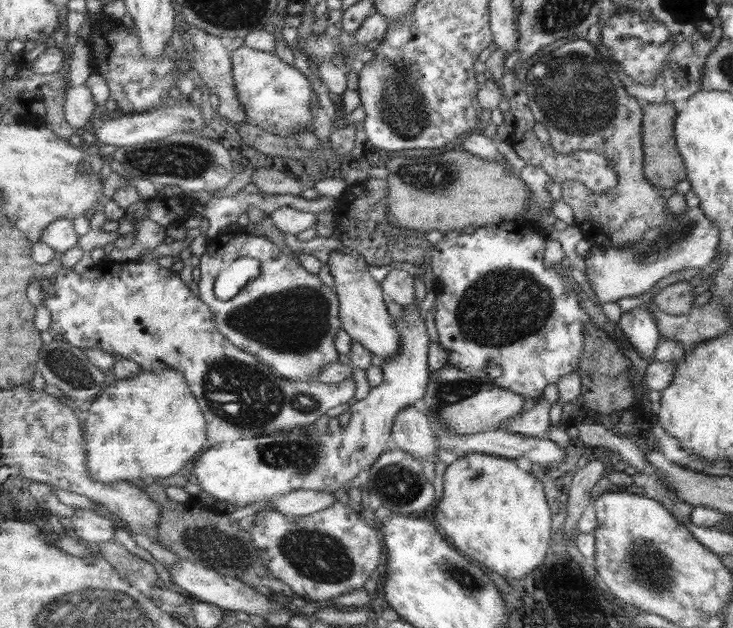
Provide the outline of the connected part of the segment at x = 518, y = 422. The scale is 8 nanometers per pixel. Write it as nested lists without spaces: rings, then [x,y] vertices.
[[[540,398],[530,410],[523,410],[518,416],[507,421],[503,428],[509,432],[517,432],[517,434],[525,436],[547,439],[547,428],[550,426],[549,408],[547,400]]]

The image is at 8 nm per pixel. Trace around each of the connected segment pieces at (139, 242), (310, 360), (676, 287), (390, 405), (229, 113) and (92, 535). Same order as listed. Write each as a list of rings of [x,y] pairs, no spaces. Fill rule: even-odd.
[[[149,217],[136,221],[137,234],[134,244],[125,249],[113,249],[106,256],[115,262],[131,261],[139,258],[143,251],[149,251],[163,243],[165,240],[165,227]]]
[[[243,229],[223,232],[217,236],[217,244],[211,244],[209,252],[201,258],[201,274],[197,292],[204,302],[212,309],[215,323],[222,330],[222,334],[231,340],[232,344],[243,351],[257,356],[263,364],[275,368],[283,378],[299,380],[303,385],[316,385],[319,383],[321,372],[333,364],[339,362],[341,353],[336,348],[336,339],[343,329],[341,322],[341,301],[335,288],[329,288],[323,284],[323,280],[317,274],[311,274],[303,268],[303,264],[291,254],[283,252],[281,246],[271,242],[265,236],[256,236],[247,233]],[[243,257],[257,258],[263,264],[259,278],[247,284],[241,293],[232,300],[220,300],[215,293],[215,284],[220,272],[230,268],[233,260]]]
[[[677,282],[655,294],[651,304],[667,315],[687,315],[692,307],[691,291],[689,282]]]
[[[417,303],[403,308],[404,317],[394,320],[395,325],[398,326],[399,331],[402,333],[402,351],[399,352],[399,356],[383,361],[383,375],[385,375],[383,382],[379,386],[371,388],[368,395],[363,400],[357,401],[351,407],[352,418],[346,427],[339,425],[339,418],[329,418],[329,416],[325,414],[309,426],[297,427],[297,429],[289,431],[277,431],[272,435],[263,435],[252,439],[239,439],[236,441],[227,441],[222,443],[210,443],[208,448],[194,461],[195,470],[193,471],[195,471],[195,475],[197,475],[197,478],[199,479],[199,486],[201,486],[205,492],[210,494],[215,499],[218,499],[219,501],[225,500],[225,502],[230,502],[237,507],[249,506],[249,504],[253,504],[253,502],[273,500],[273,498],[279,498],[279,496],[289,494],[289,492],[295,492],[295,490],[317,490],[319,492],[333,493],[334,490],[350,488],[349,486],[351,486],[351,480],[355,480],[361,472],[367,473],[368,468],[370,469],[372,467],[371,465],[375,464],[377,459],[388,450],[387,444],[389,444],[389,440],[393,439],[393,424],[395,424],[395,420],[398,419],[400,413],[403,413],[407,408],[415,406],[417,410],[419,409],[421,413],[423,412],[422,414],[424,416],[429,417],[430,415],[427,409],[423,406],[423,400],[425,398],[425,394],[427,394],[427,388],[430,384],[431,375],[433,373],[429,371],[429,334],[427,334],[427,326],[424,324],[425,320],[421,318],[421,312],[419,312],[419,308],[417,308],[416,305]]]
[[[195,25],[191,26],[190,33],[192,34],[191,42],[194,46],[194,53],[191,55],[191,60],[194,63],[192,72],[199,75],[210,92],[219,98],[217,112],[224,116],[225,120],[233,122],[234,125],[247,121],[245,108],[239,102],[235,80],[232,78],[233,61],[232,57],[229,57],[229,50],[223,46],[223,42],[221,42],[218,36]]]
[[[77,508],[77,514],[71,516],[69,520],[73,525],[74,538],[79,536],[92,545],[115,540],[115,530],[117,530],[115,522],[91,509]]]

